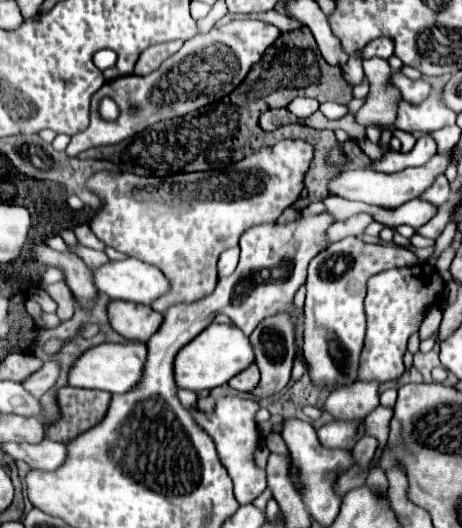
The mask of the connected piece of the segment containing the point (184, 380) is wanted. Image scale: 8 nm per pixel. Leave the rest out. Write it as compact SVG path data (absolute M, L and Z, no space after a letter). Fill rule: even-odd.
M209 324L201 334L197 334L189 344L185 344L175 356L175 384L177 388L187 388L193 392L213 390L229 382L247 364L253 364L251 342L237 326Z

